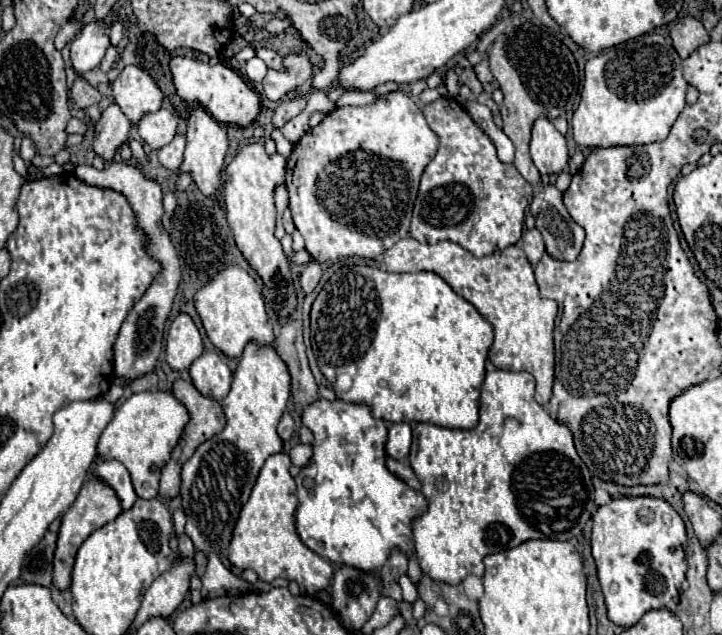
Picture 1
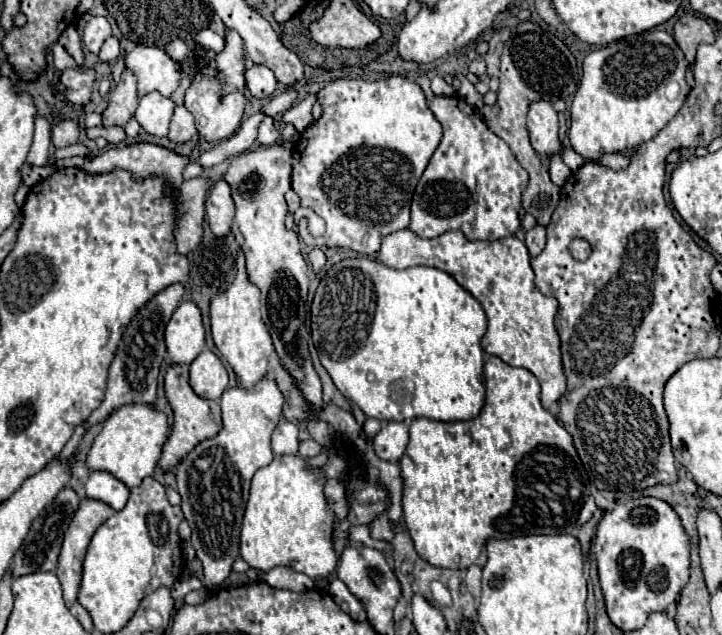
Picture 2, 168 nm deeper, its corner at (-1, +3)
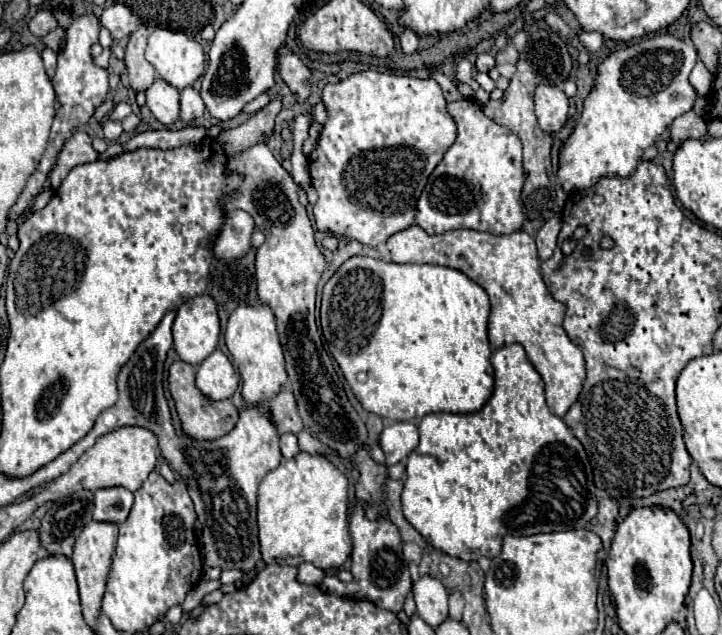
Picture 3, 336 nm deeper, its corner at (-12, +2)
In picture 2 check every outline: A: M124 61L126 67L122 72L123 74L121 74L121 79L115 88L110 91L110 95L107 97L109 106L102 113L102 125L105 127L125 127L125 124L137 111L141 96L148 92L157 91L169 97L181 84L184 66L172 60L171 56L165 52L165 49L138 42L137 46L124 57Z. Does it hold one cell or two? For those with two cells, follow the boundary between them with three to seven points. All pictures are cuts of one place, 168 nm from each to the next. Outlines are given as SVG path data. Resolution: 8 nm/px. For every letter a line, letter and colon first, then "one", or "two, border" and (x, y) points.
A: two, border (126, 68), (136, 77), (136, 88), (139, 97)

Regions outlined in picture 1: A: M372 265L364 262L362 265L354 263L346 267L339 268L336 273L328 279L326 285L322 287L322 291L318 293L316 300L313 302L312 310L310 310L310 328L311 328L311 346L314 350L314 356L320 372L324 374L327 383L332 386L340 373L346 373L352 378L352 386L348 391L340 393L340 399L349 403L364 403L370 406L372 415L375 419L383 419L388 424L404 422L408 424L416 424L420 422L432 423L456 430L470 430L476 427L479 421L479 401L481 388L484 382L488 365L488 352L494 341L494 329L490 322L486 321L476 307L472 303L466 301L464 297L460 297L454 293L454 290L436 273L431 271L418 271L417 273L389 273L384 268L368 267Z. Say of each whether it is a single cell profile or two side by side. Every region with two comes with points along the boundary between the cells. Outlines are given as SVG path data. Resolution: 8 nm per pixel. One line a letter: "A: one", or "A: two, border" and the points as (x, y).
A: one

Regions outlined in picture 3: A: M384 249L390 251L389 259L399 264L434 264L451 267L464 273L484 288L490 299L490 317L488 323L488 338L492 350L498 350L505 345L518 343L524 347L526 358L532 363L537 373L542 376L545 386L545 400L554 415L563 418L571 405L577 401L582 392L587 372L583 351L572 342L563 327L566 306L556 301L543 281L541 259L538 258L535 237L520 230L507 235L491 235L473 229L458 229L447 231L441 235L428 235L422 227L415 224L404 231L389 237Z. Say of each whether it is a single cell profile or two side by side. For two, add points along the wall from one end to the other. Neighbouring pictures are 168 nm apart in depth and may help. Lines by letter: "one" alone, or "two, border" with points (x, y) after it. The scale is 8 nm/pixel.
A: one

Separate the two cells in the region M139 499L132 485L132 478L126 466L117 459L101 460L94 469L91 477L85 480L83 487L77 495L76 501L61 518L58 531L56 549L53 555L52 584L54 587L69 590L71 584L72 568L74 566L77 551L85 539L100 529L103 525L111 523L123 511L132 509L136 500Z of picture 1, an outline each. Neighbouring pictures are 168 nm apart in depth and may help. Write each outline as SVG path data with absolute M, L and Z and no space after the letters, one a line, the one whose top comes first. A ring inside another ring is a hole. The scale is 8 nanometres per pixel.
M98 459L93 474L100 478L101 482L112 487L117 498L120 498L123 511L132 509L139 497L136 495L136 491L134 491L130 472L123 463L120 463L117 459Z
M95 474L85 480L83 487L77 495L76 501L72 503L70 509L61 518L61 525L58 531L56 549L53 555L52 584L54 587L69 590L71 584L72 568L74 566L77 551L84 543L85 539L100 529L103 525L111 523L118 515L123 513L120 498L109 487L108 484L101 482Z

